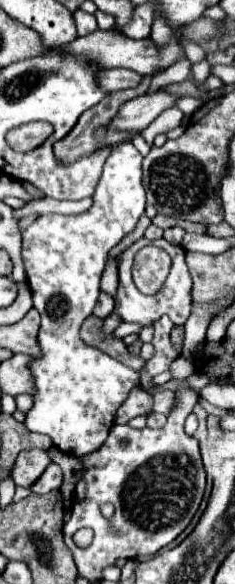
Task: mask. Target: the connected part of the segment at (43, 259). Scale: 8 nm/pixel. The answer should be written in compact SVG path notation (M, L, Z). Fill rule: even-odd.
M131 140L115 144L111 158L107 158L105 162L103 176L93 194L93 206L89 212L79 214L79 216L61 216L61 214L39 216L31 226L27 226L21 232L23 234L23 264L27 272L27 282L33 294L33 306L41 314L39 346L43 352L43 358L33 358L33 364L31 364L37 394L33 396L35 404L27 412L25 426L31 432L47 434L61 452L73 454L73 456L85 456L103 446L113 426L115 412L125 402L131 388L139 386L139 372L127 368L125 364L103 354L101 350L91 348L85 342L81 342L79 326L83 324L85 318L91 316L97 304L97 298L101 292L99 280L101 280L101 272L105 268L109 250L117 246L129 232L133 232L133 228L137 226L139 218L145 212L141 162L143 162L143 156L137 152Z

